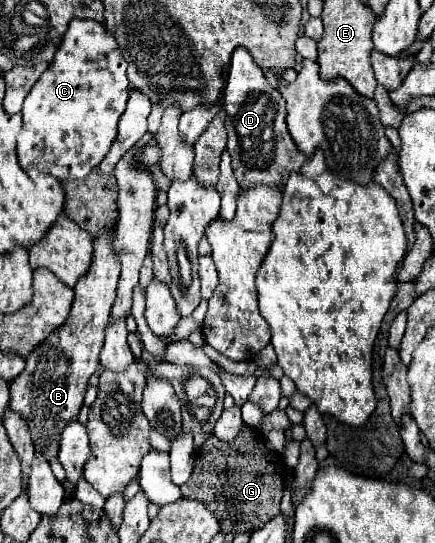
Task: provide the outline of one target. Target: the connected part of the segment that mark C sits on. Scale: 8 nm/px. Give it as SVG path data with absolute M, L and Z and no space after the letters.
M71 20L55 60L25 98L23 132L17 138L19 166L29 178L39 174L51 174L61 182L85 178L107 156L127 98L127 62L115 38L99 22Z

